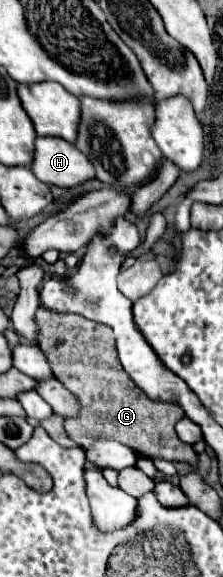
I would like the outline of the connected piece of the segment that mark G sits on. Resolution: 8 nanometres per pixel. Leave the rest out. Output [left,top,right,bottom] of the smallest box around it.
[35,306,197,466]

